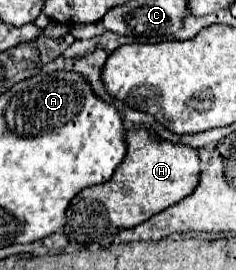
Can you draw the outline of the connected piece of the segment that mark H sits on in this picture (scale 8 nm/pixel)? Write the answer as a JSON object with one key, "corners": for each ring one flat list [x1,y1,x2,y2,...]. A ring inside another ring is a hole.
{"corners":[[129,129,125,133,125,143,127,143,127,153,125,161,121,161,119,169,115,169,113,177,101,185,91,185,79,191,73,201,67,207,67,221,63,233,71,243,79,243,83,247,91,247,103,239,103,235,113,235,113,229,129,229,135,227,149,217,161,213,163,209,175,205,177,201,185,199,187,195,193,193,193,189,199,183,199,155,197,149,181,143,169,143,163,139,153,139,145,129]]}

